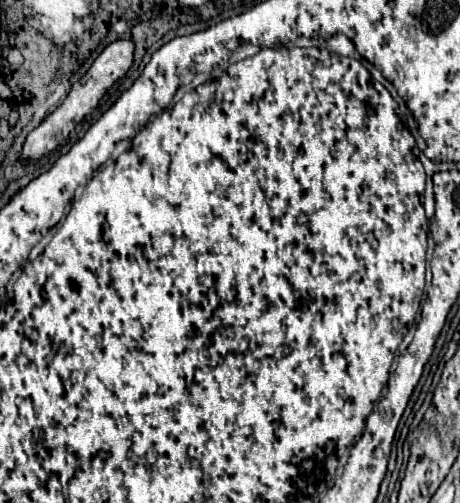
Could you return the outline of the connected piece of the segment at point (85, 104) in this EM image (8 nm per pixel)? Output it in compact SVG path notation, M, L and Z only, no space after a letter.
M115 40L111 44L107 44L103 48L103 52L95 58L95 62L91 64L91 68L87 70L85 76L81 76L79 82L75 82L71 86L71 92L69 96L63 100L63 104L51 112L25 140L23 144L23 152L21 152L21 158L27 158L27 160L35 160L35 158L41 158L45 156L47 152L55 150L67 136L69 132L99 104L99 100L103 98L103 94L107 92L109 86L113 86L119 78L123 78L127 74L127 70L131 68L133 64L133 52L135 52L135 42L133 40Z

